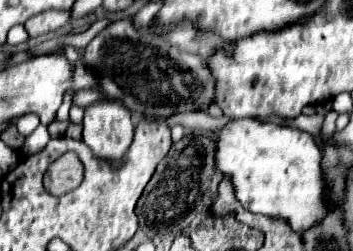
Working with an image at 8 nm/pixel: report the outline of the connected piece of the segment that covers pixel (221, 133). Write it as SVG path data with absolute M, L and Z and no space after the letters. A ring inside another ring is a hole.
M239 118L215 130L213 142L217 144L215 166L229 178L243 208L285 218L295 232L311 228L327 214L329 206L323 196L323 174L319 168L321 148L313 134L257 118Z

